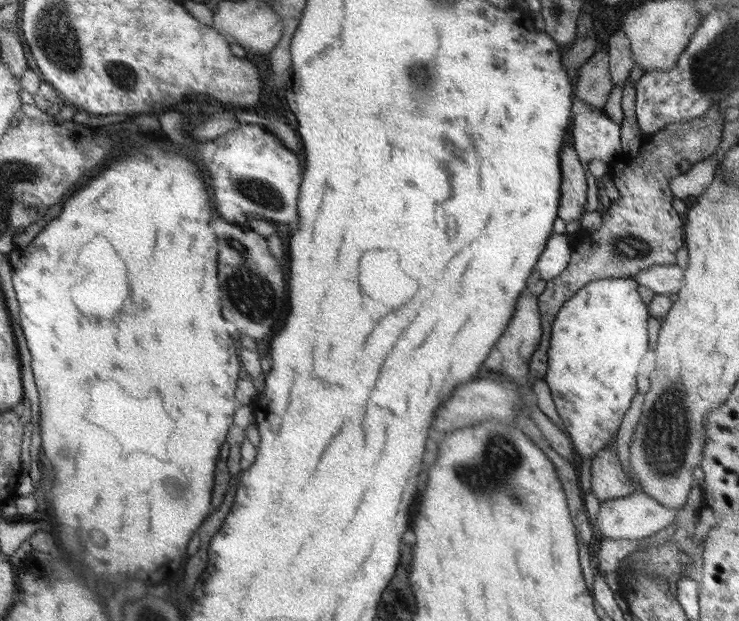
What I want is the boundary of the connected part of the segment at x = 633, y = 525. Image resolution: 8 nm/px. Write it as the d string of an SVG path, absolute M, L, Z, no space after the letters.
M638 488L628 497L600 502L600 510L598 510L596 524L594 524L593 529L596 536L604 535L604 538L612 540L640 541L674 523L676 514L678 514L678 510L664 507L664 505Z

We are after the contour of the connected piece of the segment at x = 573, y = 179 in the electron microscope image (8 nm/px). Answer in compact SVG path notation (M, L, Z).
M570 142L562 146L561 154L561 204L557 214L565 223L576 222L586 206L586 174Z

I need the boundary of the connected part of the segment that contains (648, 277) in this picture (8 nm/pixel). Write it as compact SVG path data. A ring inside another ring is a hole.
M676 263L650 266L650 268L634 275L633 278L656 295L676 294L685 283L683 270Z

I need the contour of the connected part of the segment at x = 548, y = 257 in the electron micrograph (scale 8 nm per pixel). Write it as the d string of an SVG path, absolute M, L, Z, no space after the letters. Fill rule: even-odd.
M553 233L538 261L542 280L548 281L561 276L571 259L571 246L566 234Z

